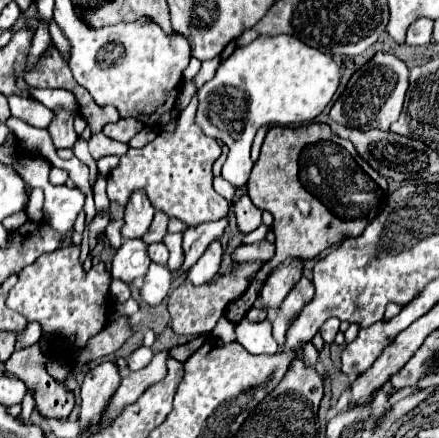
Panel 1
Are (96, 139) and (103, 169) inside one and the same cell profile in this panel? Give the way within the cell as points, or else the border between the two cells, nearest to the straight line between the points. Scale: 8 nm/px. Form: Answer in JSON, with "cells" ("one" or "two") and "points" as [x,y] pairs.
{"cells":"two","points":[[97,160],[100,160],[105,156],[112,155],[120,157]]}

